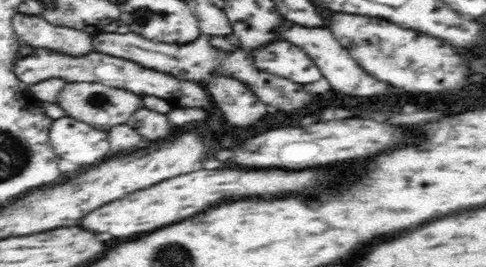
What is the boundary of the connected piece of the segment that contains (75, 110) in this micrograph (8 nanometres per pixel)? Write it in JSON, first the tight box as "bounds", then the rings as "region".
{"bounds":[56,82,144,129],"region":[[[70,82],[60,91],[60,97],[56,101],[58,105],[66,111],[66,115],[80,119],[84,123],[90,123],[98,129],[102,127],[114,127],[114,125],[122,125],[126,123],[138,109],[144,107],[144,101],[124,89],[114,89],[114,87],[106,87],[102,83],[80,83]]]}

